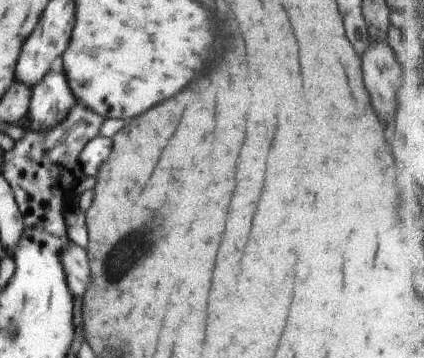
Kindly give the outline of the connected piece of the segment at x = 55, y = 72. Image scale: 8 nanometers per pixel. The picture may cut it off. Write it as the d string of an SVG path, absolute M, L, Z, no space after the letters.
M53 64L50 72L32 88L27 115L31 128L45 131L60 124L76 102L62 66Z

